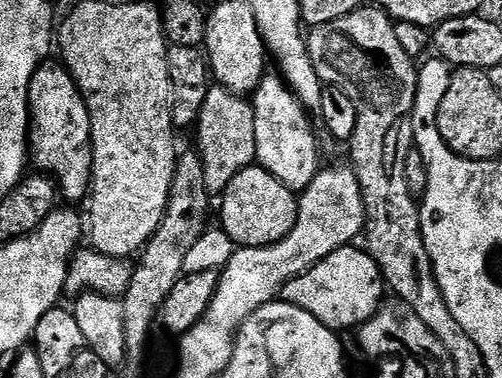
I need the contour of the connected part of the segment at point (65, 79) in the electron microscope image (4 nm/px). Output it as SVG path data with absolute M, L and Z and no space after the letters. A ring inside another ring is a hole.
M47 59L40 67L36 70L36 74L32 74L32 82L30 83L30 130L28 133L28 156L34 164L39 173L45 174L51 177L55 184L58 185L58 190L61 199L66 202L74 202L70 200L82 200L87 199L90 182L94 175L94 147L90 145L90 115L86 109L86 103L82 97L82 91L78 88L78 83L72 78L72 74L66 69L66 65L59 62L57 59Z

